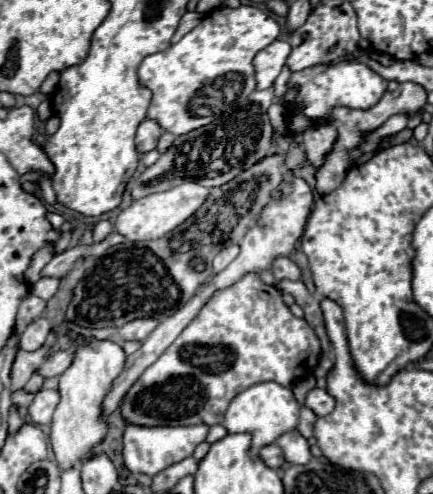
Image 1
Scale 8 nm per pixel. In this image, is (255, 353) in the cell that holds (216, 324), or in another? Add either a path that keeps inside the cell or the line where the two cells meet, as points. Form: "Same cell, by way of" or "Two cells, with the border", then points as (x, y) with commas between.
Same cell, by way of (235, 338)

